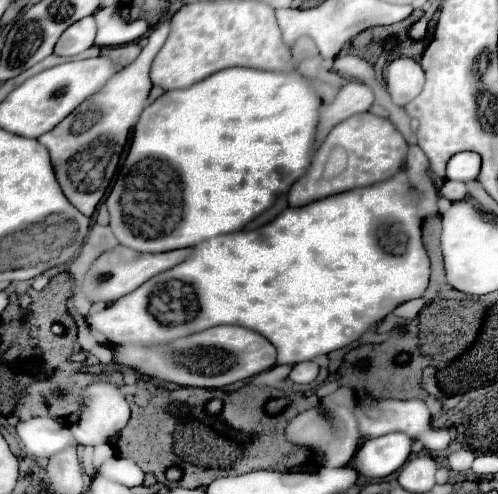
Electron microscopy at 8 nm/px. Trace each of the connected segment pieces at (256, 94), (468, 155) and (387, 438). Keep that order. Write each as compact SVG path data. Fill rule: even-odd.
M225 68L225 70L219 70L211 76L207 76L199 84L193 84L191 88L167 90L163 96L159 96L153 104L149 104L143 110L139 122L135 124L129 154L117 174L115 186L111 188L109 196L105 200L105 206L109 210L109 226L115 234L115 238L119 240L119 244L133 248L137 252L167 252L167 250L175 250L175 248L189 248L189 246L195 246L199 240L207 240L207 238L213 238L219 234L229 234L229 232L241 230L247 222L251 222L255 216L265 212L281 194L289 192L291 184L307 172L307 166L311 164L311 158L313 158L313 140L315 140L315 126L319 122L319 106L321 106L321 98L315 94L315 90L307 84L307 80L299 72L283 74L283 72L265 72L265 70L253 70L253 68Z
M457 152L447 162L447 178L457 182L469 182L475 180L479 174L481 156L475 152Z
M399 432L365 440L353 458L353 468L367 478L385 478L405 464L411 444L413 440Z

